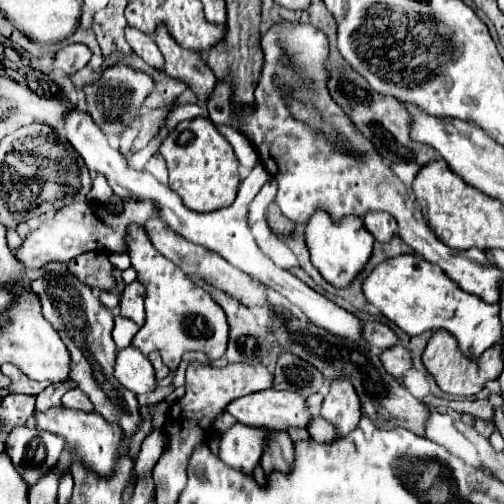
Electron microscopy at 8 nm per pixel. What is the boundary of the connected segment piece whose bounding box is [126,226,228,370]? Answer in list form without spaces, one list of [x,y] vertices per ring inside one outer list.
[[[130,226],[130,230],[126,230],[126,252],[138,274],[136,280],[146,288],[146,324],[134,336],[132,346],[142,350],[146,356],[158,350],[162,362],[170,370],[176,370],[182,354],[190,350],[202,350],[214,360],[224,356],[228,344],[228,322],[224,310],[210,298],[210,294],[198,288],[178,266],[162,258],[138,226]]]

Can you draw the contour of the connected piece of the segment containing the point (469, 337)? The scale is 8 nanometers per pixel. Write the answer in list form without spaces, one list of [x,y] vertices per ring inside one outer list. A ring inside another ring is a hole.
[[[404,254],[382,262],[364,280],[362,290],[366,300],[406,334],[418,336],[422,332],[446,330],[456,338],[460,352],[470,360],[478,360],[488,348],[502,342],[500,306],[486,304],[482,298],[466,294],[442,272],[442,268],[426,262],[416,254]]]

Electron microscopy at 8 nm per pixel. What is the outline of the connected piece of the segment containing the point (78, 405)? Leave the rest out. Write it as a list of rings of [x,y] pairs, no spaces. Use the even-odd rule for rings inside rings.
[[[78,388],[68,390],[64,394],[64,398],[62,398],[62,404],[66,404],[68,408],[74,408],[74,410],[84,410],[84,412],[92,412],[94,410],[94,406],[88,400],[88,396],[82,390],[78,390]]]

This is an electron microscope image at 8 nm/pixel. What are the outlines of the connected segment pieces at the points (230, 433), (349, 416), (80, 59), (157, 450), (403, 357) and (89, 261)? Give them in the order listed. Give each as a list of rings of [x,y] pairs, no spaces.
[[[234,424],[220,436],[218,458],[224,464],[242,470],[244,474],[252,474],[254,468],[260,464],[260,454],[266,436],[268,436],[266,428],[250,428]]]
[[[338,380],[330,384],[330,392],[324,396],[320,414],[336,428],[336,440],[346,438],[352,430],[356,430],[362,412],[350,380]]]
[[[68,44],[64,48],[60,48],[56,52],[56,58],[54,58],[54,68],[66,72],[68,76],[76,74],[78,70],[82,70],[88,60],[92,58],[92,52],[88,50],[88,46],[84,44]]]
[[[152,430],[150,436],[146,436],[146,440],[142,442],[142,450],[136,458],[136,472],[138,476],[142,476],[144,472],[150,472],[152,466],[160,460],[162,452],[164,452],[164,436],[166,432],[164,430]]]
[[[400,344],[384,350],[380,354],[380,360],[386,368],[388,374],[392,374],[394,378],[400,378],[408,368],[412,368],[412,358],[410,358],[410,352],[406,348],[402,348]]]
[[[86,252],[78,258],[72,258],[68,262],[68,268],[80,282],[86,282],[94,290],[114,290],[114,278],[112,270],[114,266],[108,262],[106,254],[102,252]]]

